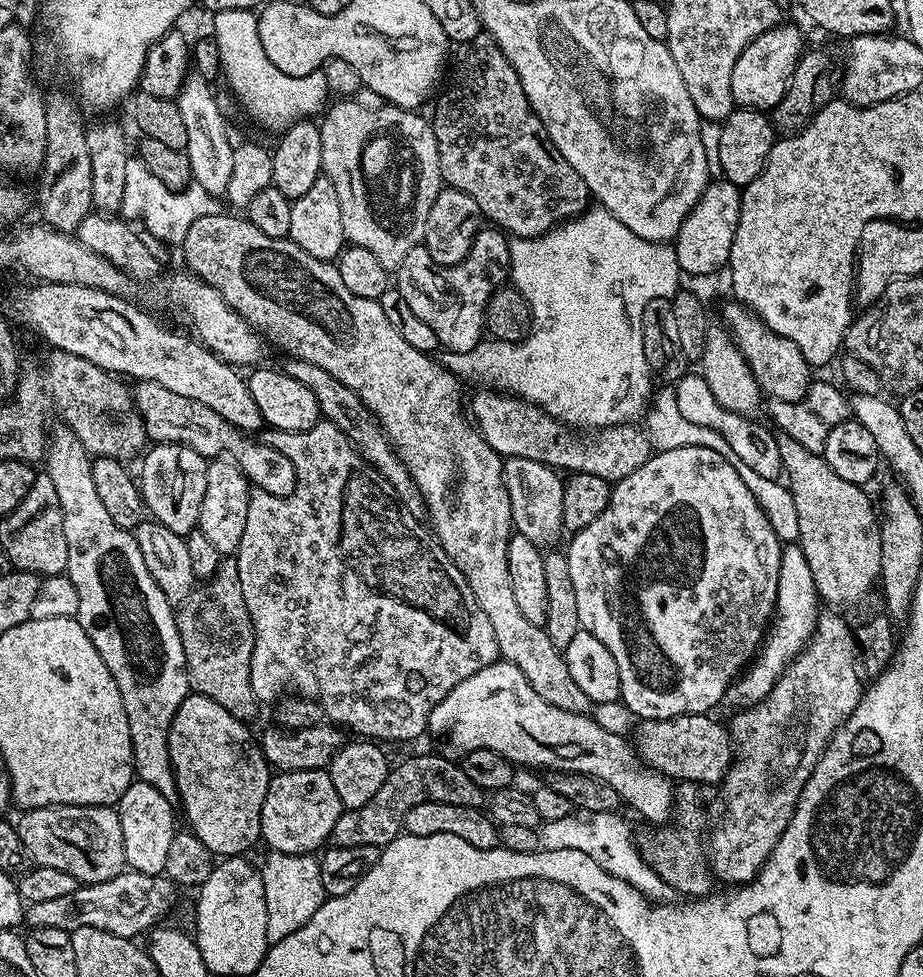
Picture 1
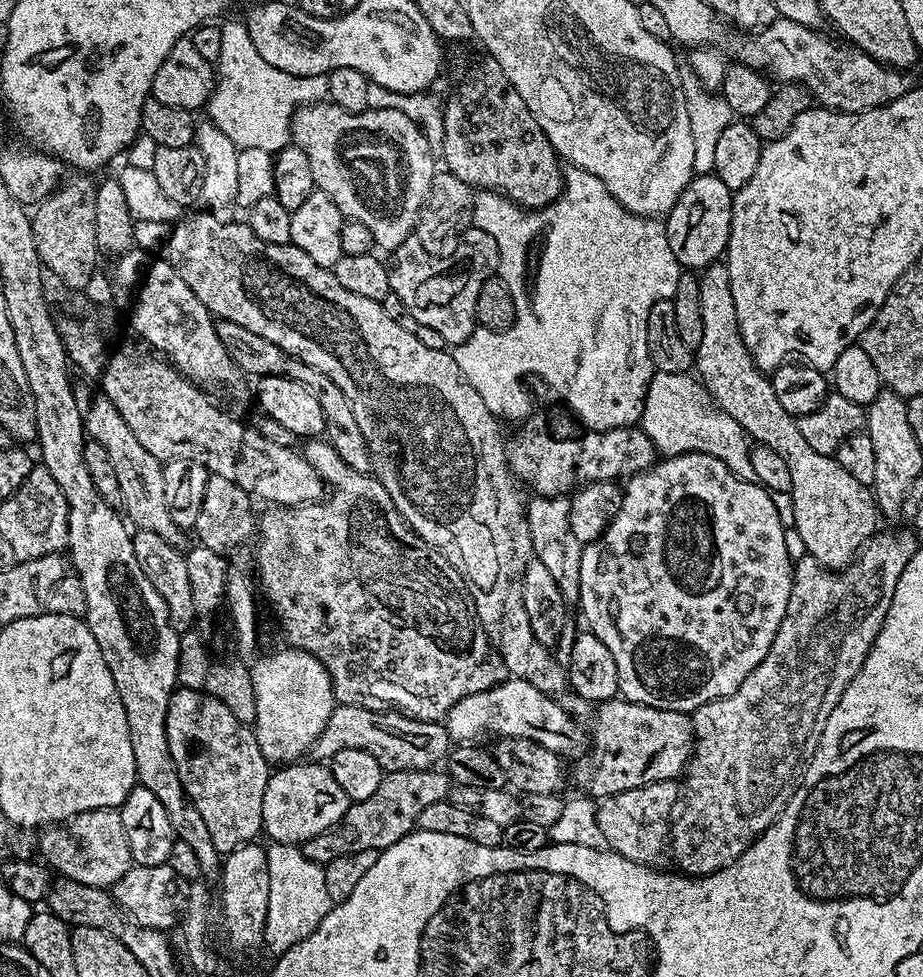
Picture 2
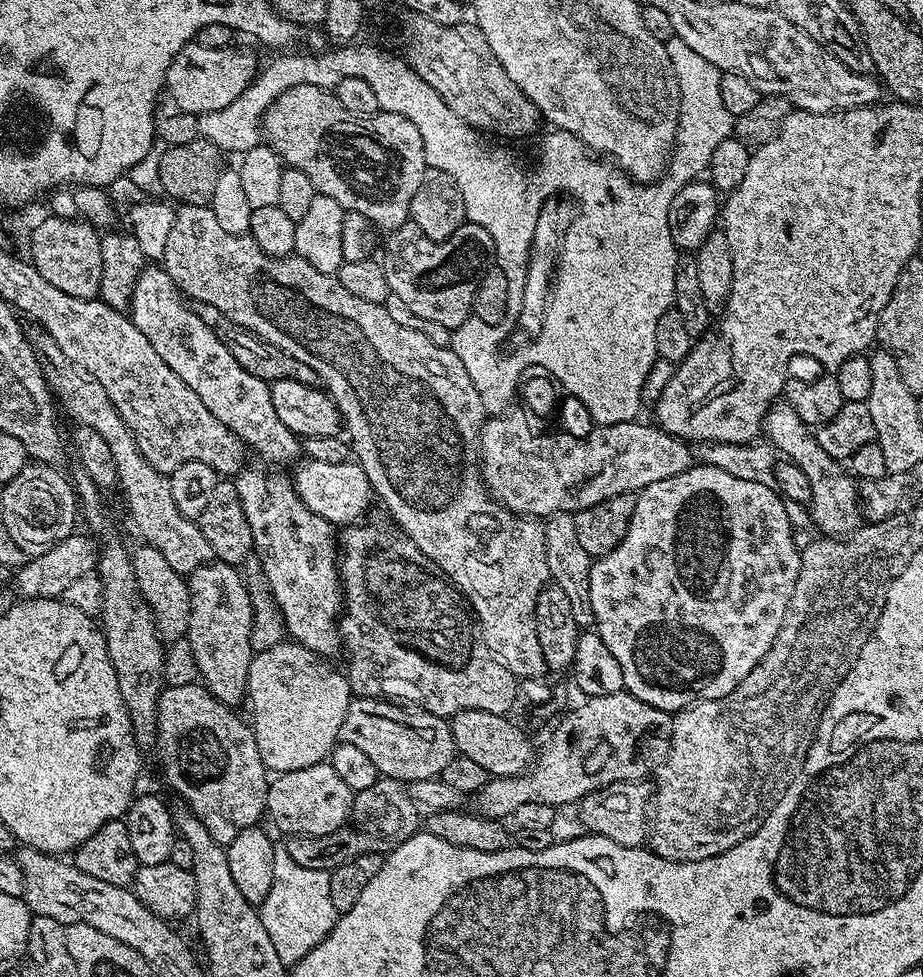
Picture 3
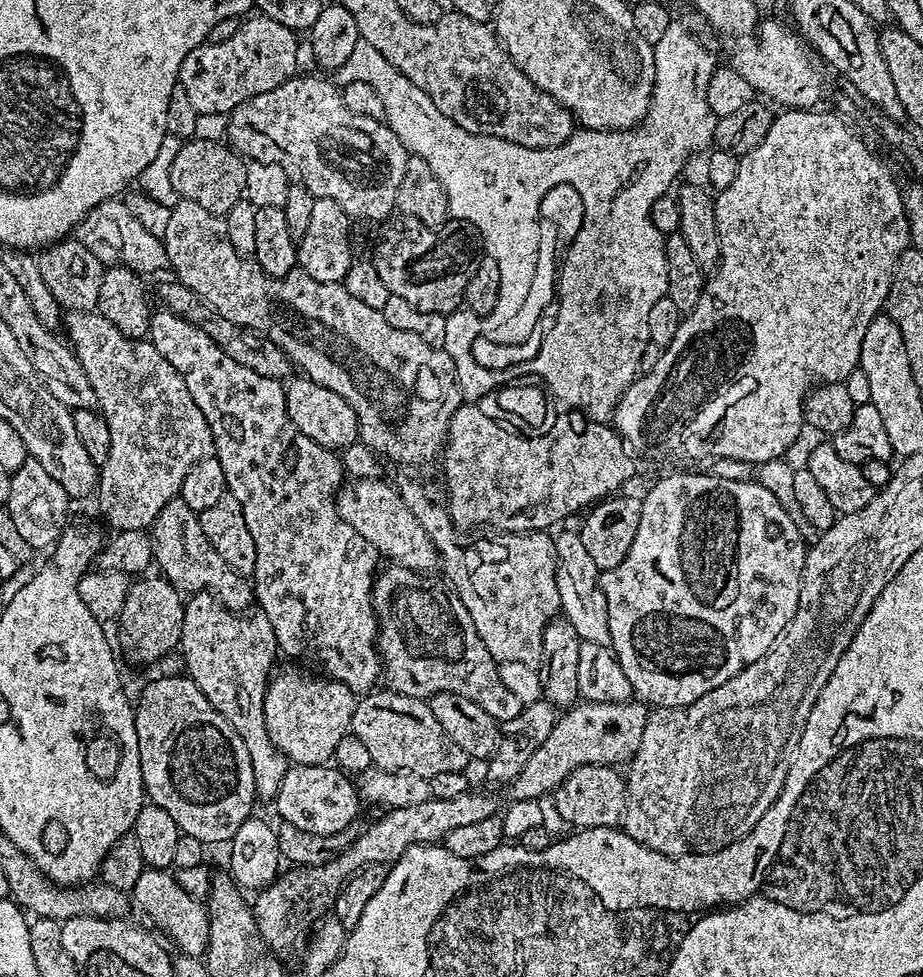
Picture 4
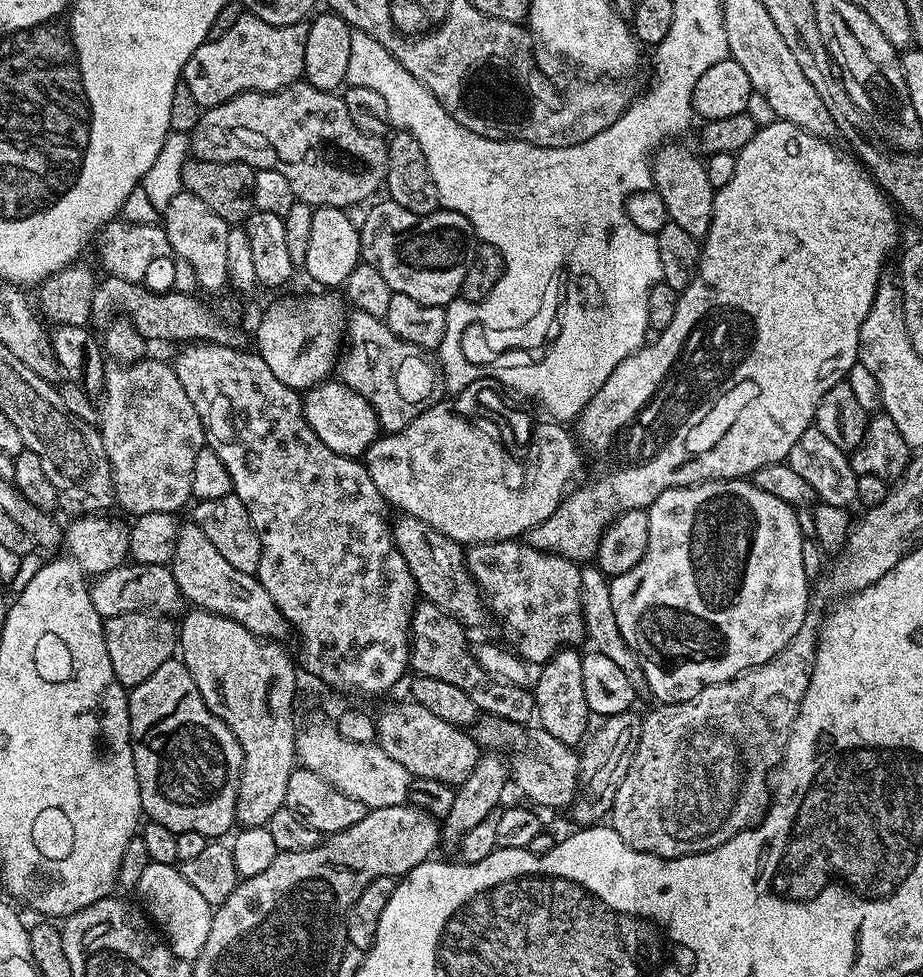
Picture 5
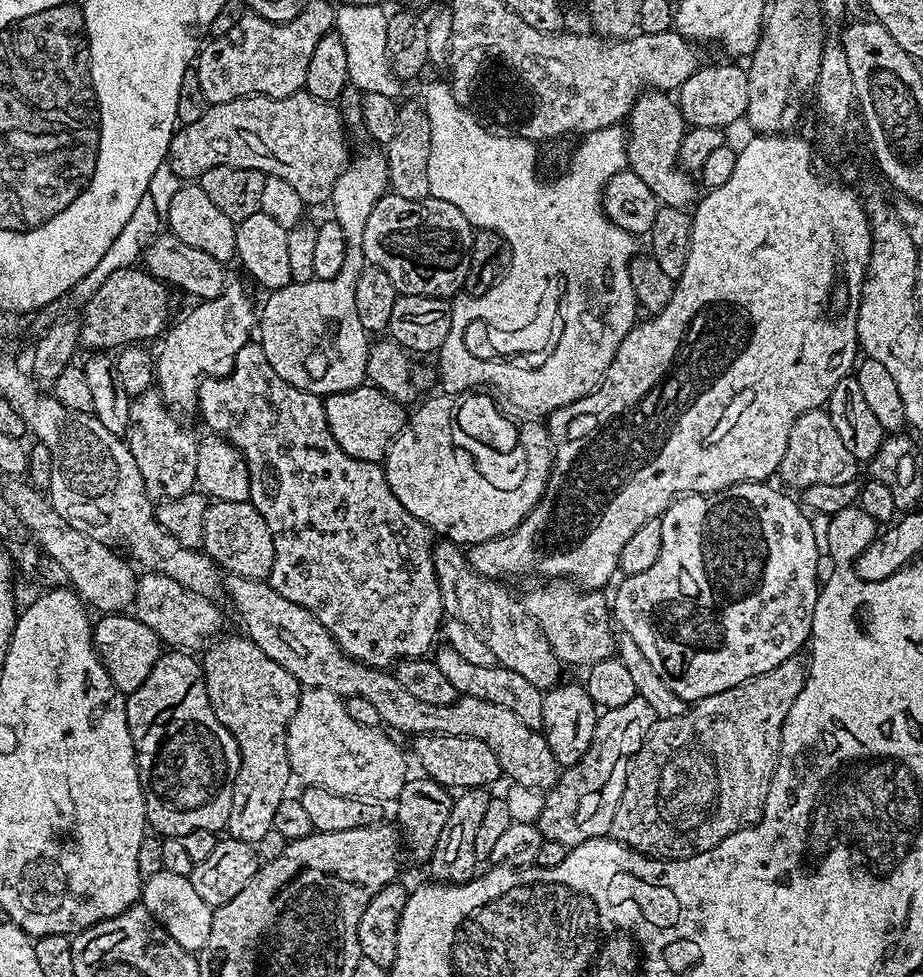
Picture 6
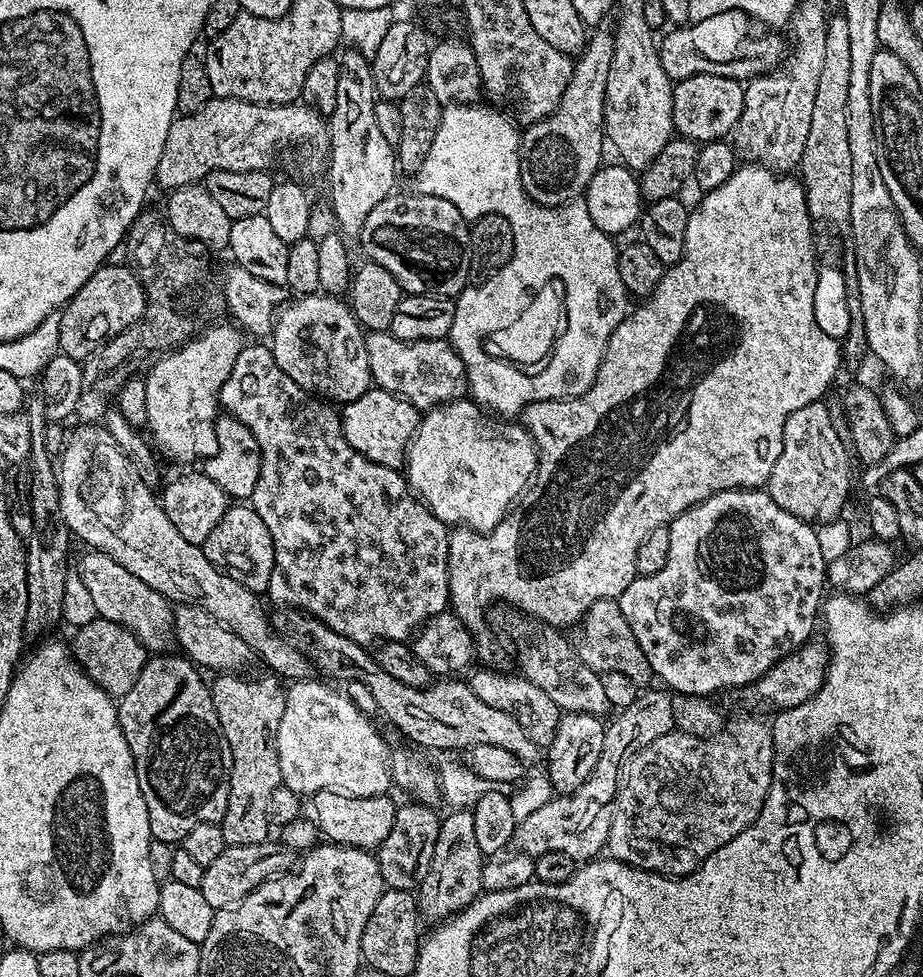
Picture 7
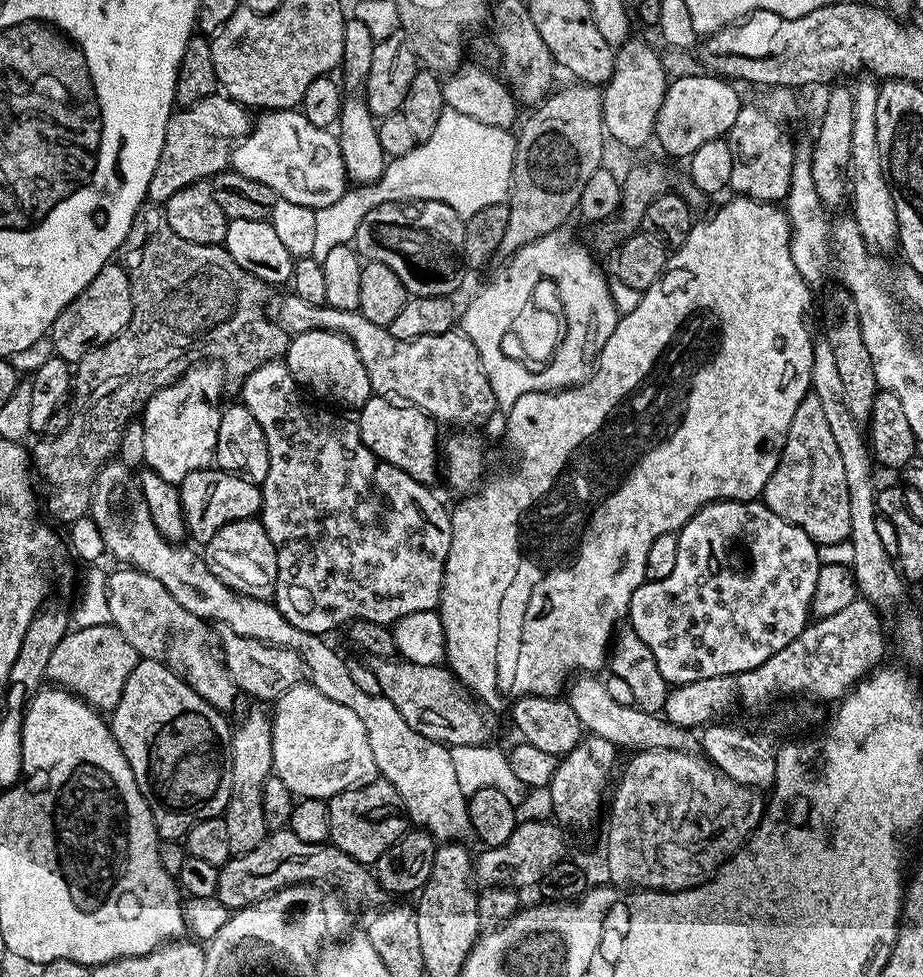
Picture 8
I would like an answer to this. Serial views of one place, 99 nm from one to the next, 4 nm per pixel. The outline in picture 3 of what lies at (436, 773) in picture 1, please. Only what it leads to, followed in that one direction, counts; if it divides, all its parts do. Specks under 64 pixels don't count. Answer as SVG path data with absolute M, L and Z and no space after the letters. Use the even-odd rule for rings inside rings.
M381 778L374 782L374 786L366 786L366 790L353 795L352 808L348 812L346 822L342 822L338 830L321 836L318 834L288 836L282 845L299 865L331 873L332 869L362 854L390 853L402 842L415 836L421 828L422 809L410 798L407 787L399 780Z

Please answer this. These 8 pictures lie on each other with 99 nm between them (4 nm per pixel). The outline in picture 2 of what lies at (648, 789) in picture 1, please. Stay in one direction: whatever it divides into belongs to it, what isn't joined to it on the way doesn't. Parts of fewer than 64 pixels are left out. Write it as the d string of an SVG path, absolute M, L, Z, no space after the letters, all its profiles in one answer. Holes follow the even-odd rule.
M509 678L490 690L482 690L478 694L470 694L462 698L446 717L448 735L456 742L476 742L479 736L491 738L524 738L530 742L538 742L538 746L546 746L561 758L576 758L585 751L586 732L573 716L557 706L542 690L534 690L530 682Z

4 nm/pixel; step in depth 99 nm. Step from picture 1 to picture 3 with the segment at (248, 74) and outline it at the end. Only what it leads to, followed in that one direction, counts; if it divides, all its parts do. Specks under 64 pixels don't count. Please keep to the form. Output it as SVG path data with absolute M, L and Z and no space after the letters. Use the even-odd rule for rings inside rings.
M316 52L289 53L288 58L278 58L257 73L250 86L222 110L204 112L198 117L198 133L223 153L243 154L261 141L260 123L267 110L286 90L296 85L314 85L324 88L324 76L312 76L316 72Z

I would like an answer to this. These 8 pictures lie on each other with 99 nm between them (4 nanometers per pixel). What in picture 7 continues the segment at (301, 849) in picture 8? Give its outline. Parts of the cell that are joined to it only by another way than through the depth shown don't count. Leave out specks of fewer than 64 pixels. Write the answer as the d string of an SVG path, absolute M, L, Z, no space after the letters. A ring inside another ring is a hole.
M265 842L262 844L229 844L224 847L222 854L214 858L214 862L204 865L202 886L200 892L202 898L206 898L214 909L232 908L242 902L262 882L279 876L291 869L294 864L293 849L288 848L282 842Z

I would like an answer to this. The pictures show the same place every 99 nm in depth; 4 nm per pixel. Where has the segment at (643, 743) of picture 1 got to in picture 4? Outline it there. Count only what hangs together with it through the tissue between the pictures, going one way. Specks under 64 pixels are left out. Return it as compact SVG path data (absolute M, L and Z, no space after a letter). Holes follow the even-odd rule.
M635 699L621 704L580 702L567 709L557 719L554 730L550 730L550 738L546 738L546 742L530 754L530 762L522 766L522 774L512 780L511 799L540 800L547 797L555 793L571 772L587 764L620 766L623 760L624 763L631 761L642 742L649 715L649 705ZM476 790L458 794L458 798L429 798L426 802L418 802L418 806L402 806L385 811L384 817L374 821L357 840L355 837L350 847L338 854L338 858L313 868L293 867L288 870L292 872L285 871L276 877L274 883L255 893L256 900L251 901L252 914L260 937L268 943L277 957L285 958L284 956L299 948L300 952L309 942L310 930L325 919L324 911L327 908L329 911L335 905L344 883L355 872L367 864L391 865L406 850L410 850L410 846L440 844L446 834L450 834L450 830L473 822L482 822L482 818L490 818L497 815L497 812L495 798Z

